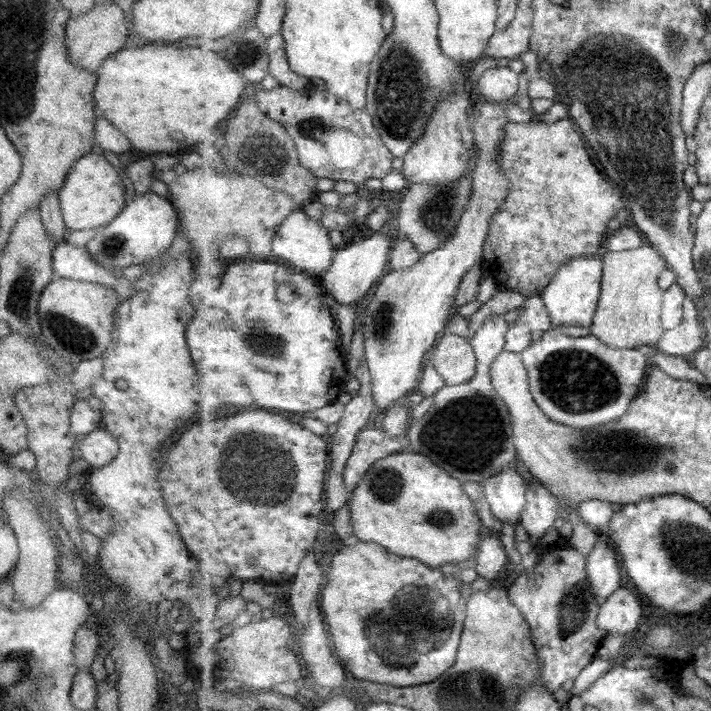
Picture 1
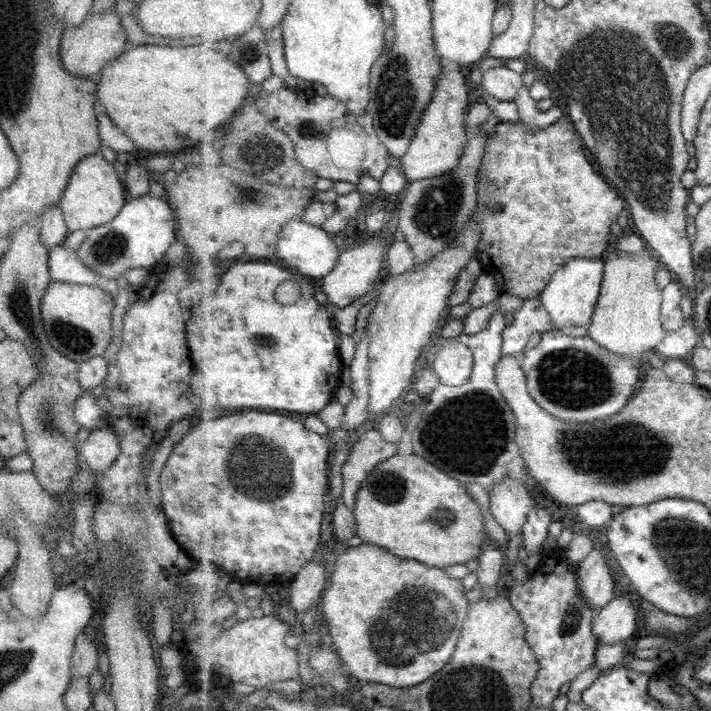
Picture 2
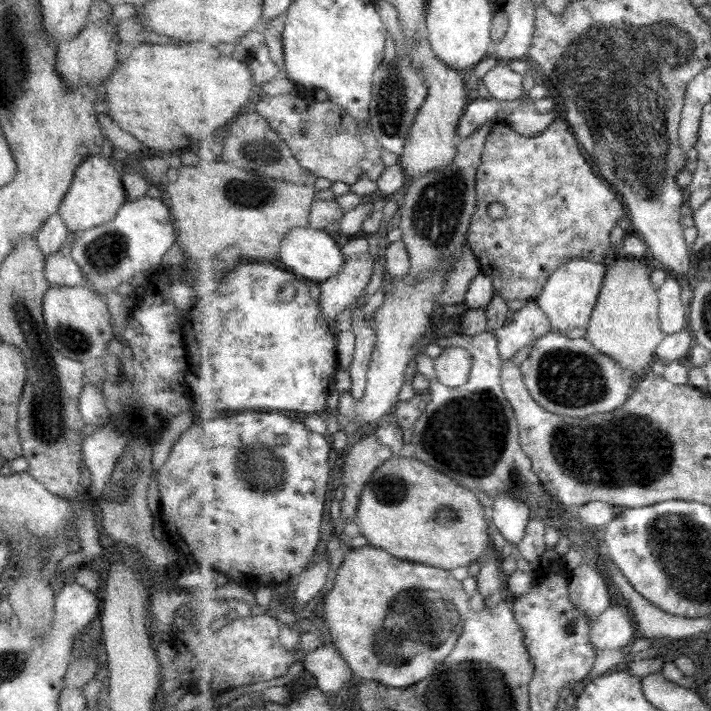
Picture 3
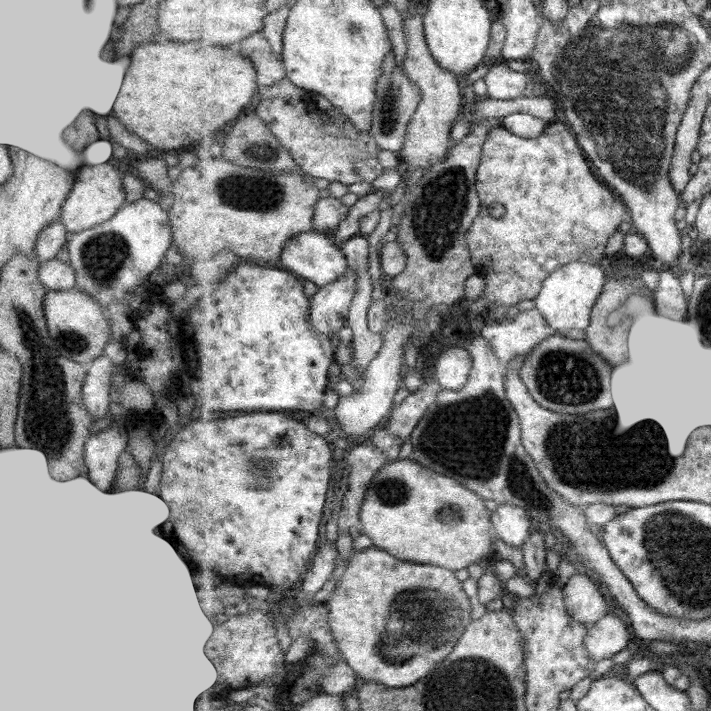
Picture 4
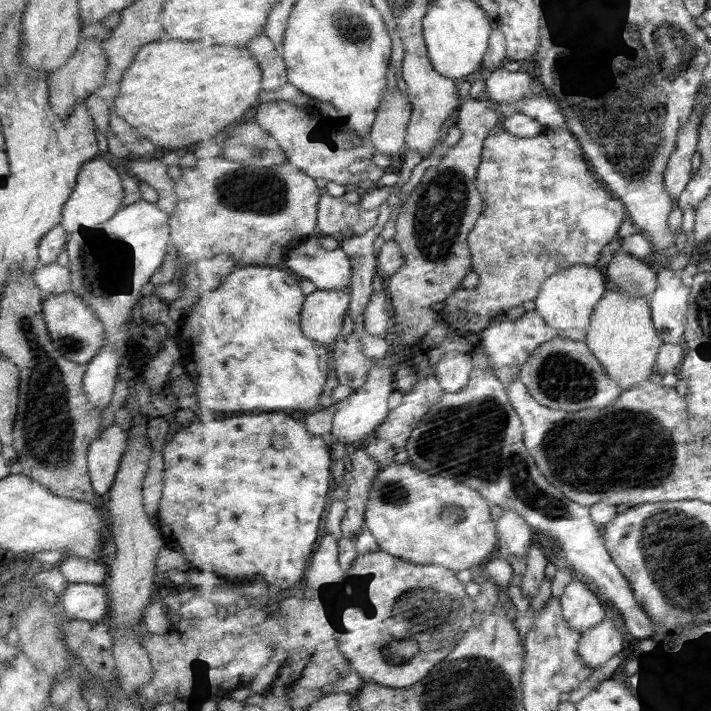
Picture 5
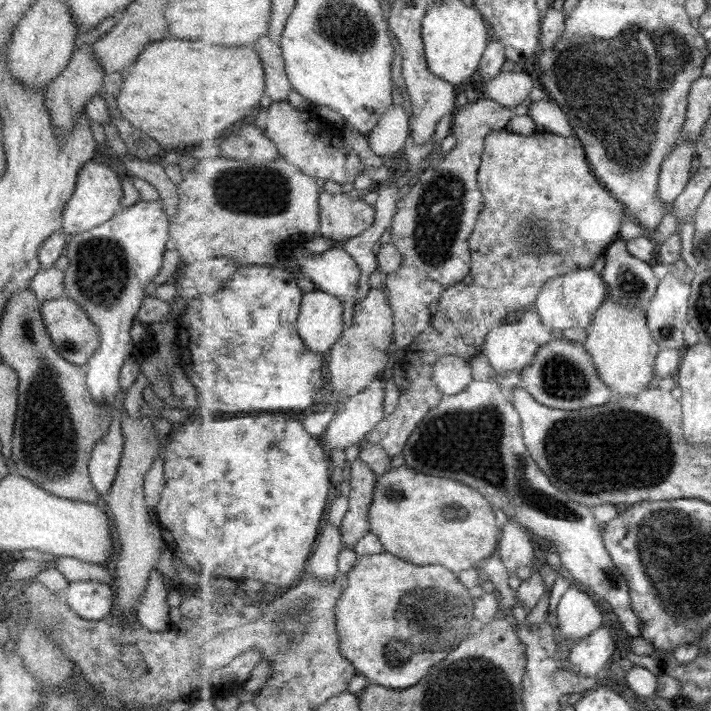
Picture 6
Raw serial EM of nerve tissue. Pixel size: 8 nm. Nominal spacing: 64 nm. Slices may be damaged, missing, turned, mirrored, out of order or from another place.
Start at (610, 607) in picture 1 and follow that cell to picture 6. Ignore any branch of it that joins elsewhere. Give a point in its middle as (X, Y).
(590, 657)

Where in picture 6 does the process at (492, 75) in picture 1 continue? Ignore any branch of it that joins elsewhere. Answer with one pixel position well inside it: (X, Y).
(511, 89)

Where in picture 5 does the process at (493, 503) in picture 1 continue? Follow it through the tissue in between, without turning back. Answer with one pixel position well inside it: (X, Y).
(515, 535)

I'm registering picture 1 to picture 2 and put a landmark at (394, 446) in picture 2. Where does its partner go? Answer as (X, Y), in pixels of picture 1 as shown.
(394, 446)

